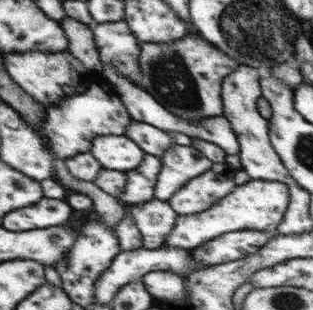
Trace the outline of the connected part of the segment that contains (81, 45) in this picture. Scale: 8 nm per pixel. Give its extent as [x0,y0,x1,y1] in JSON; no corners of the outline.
[59,17,103,73]

